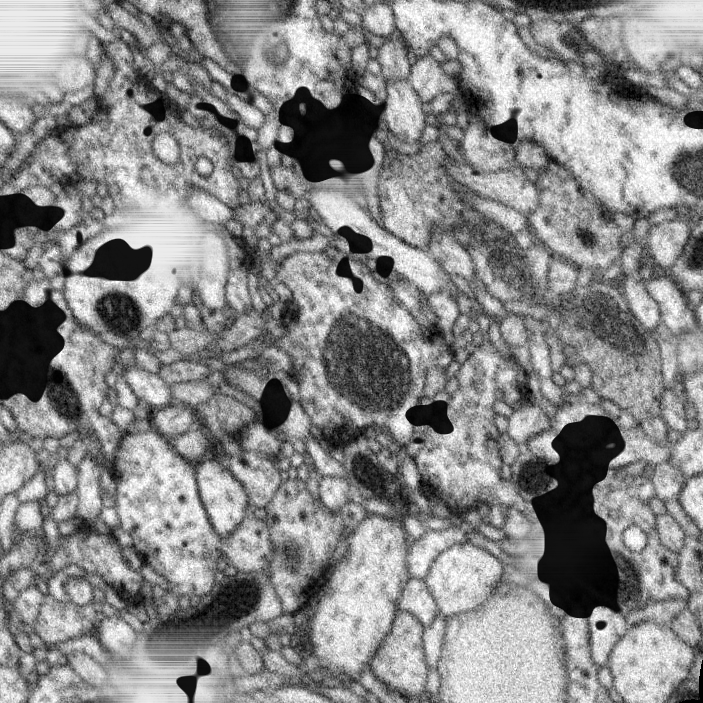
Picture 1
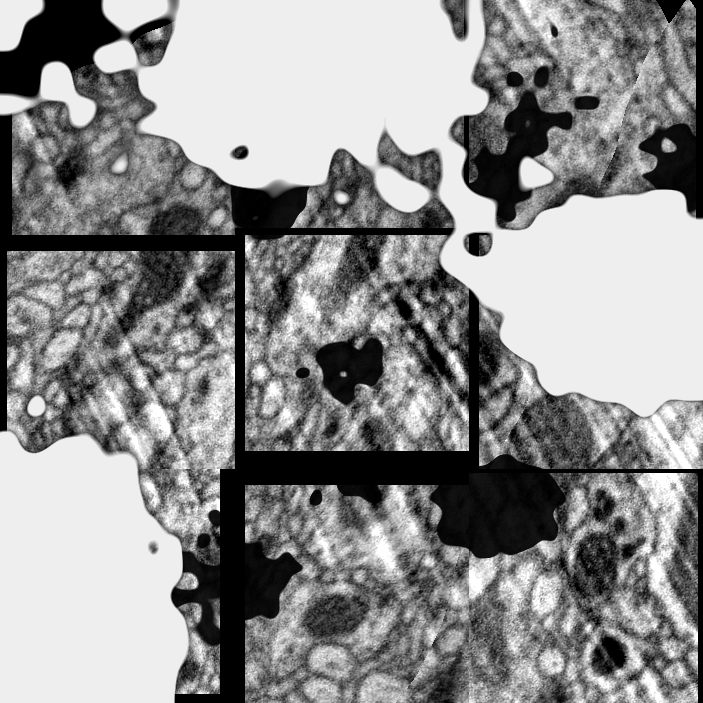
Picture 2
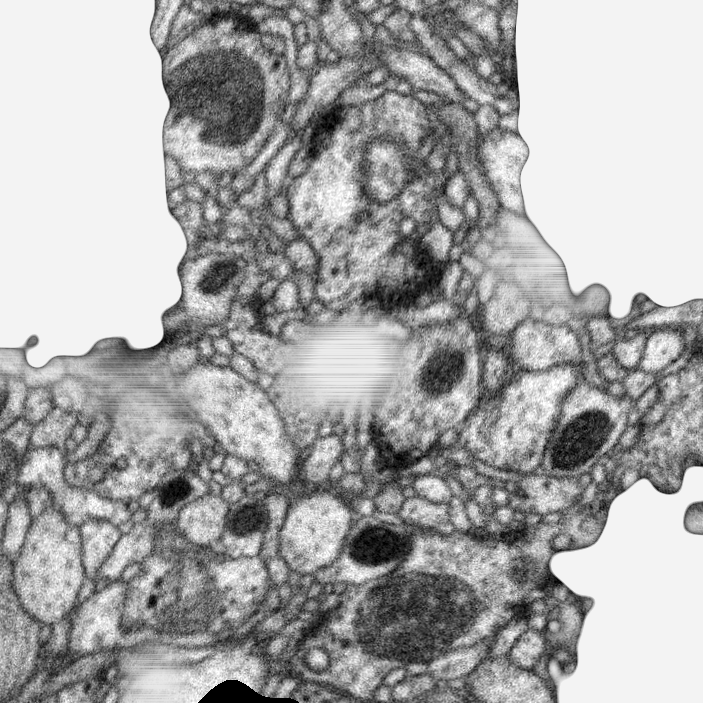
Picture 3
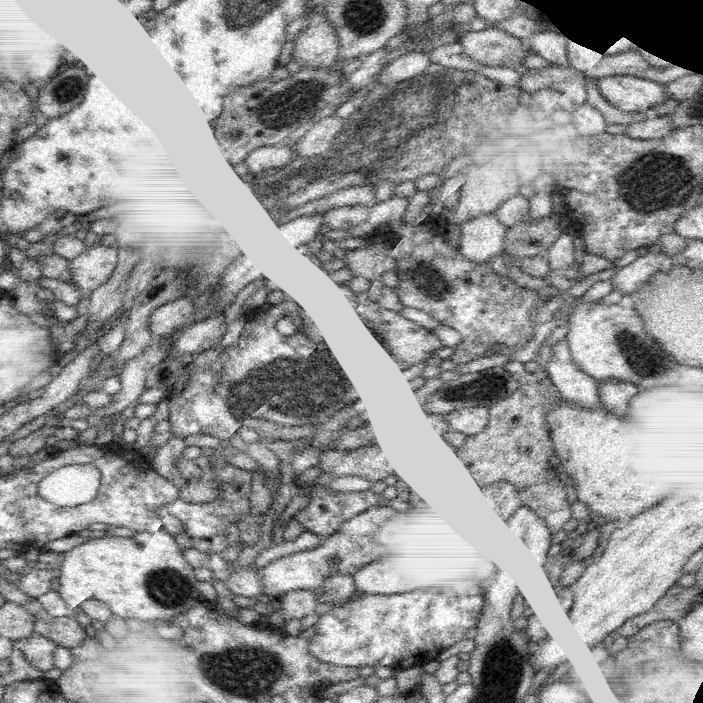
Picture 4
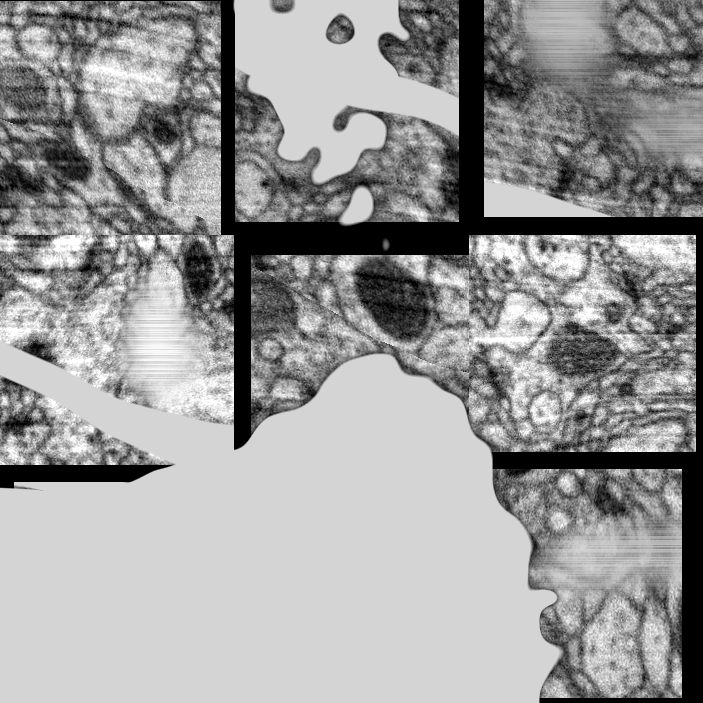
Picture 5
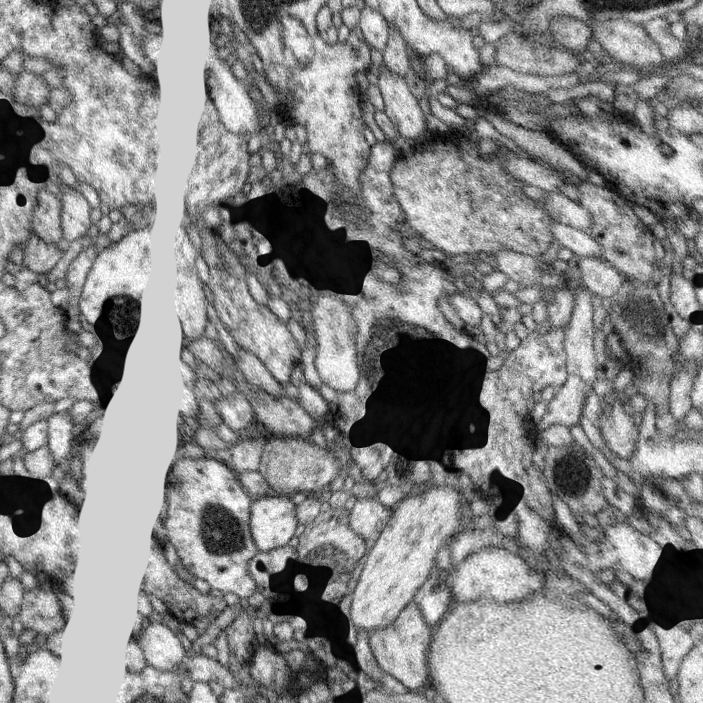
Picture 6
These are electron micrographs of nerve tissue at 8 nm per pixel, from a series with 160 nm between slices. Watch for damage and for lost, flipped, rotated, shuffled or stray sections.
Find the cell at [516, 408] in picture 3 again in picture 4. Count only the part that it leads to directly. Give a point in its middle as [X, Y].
[390, 575]

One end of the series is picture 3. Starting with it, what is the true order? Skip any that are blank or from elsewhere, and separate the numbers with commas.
3, 5, 6, 1, 4, 2

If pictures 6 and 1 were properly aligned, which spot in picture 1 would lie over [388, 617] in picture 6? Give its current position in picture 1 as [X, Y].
[388, 613]

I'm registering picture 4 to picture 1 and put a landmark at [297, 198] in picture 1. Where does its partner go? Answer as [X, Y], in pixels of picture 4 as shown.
[111, 395]

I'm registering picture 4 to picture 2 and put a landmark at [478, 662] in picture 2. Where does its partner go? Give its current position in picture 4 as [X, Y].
[438, 137]

